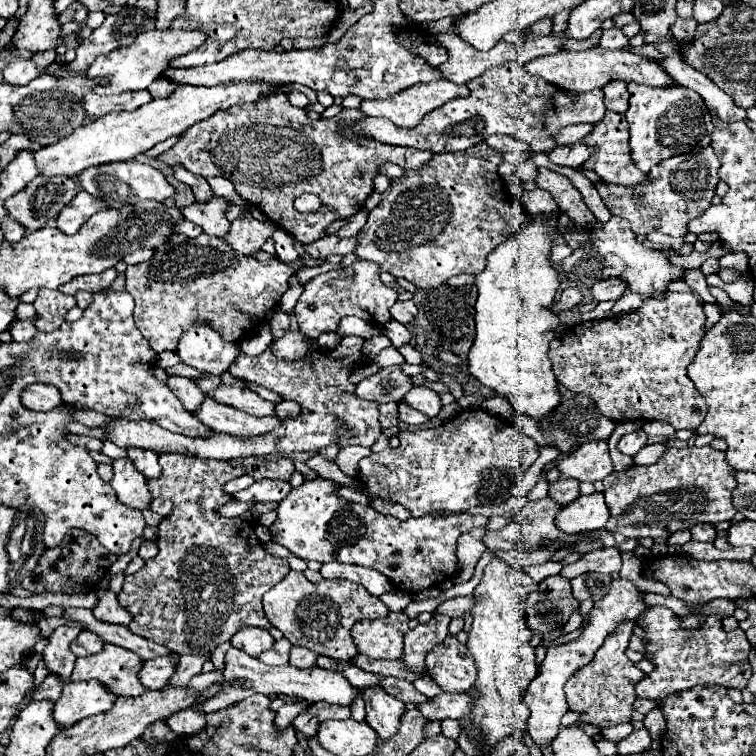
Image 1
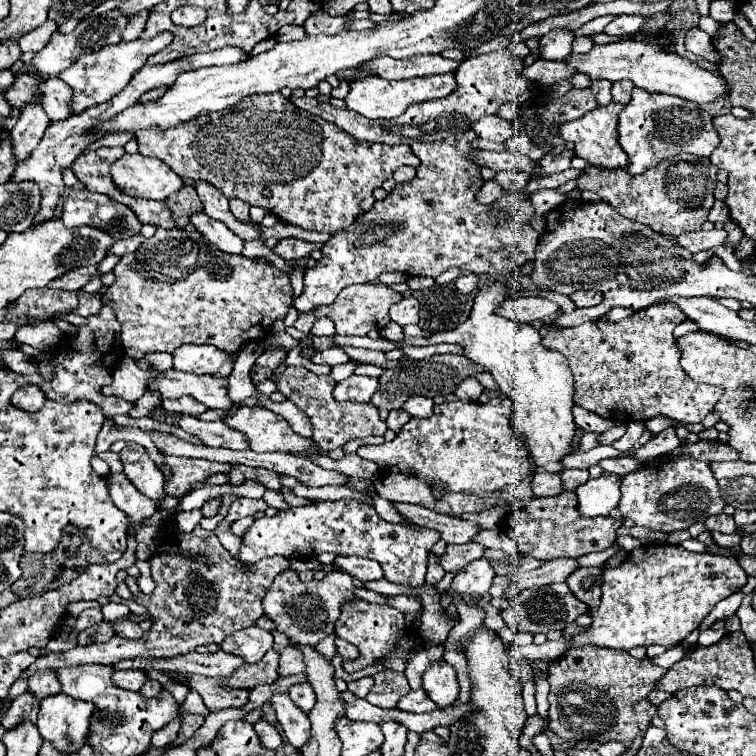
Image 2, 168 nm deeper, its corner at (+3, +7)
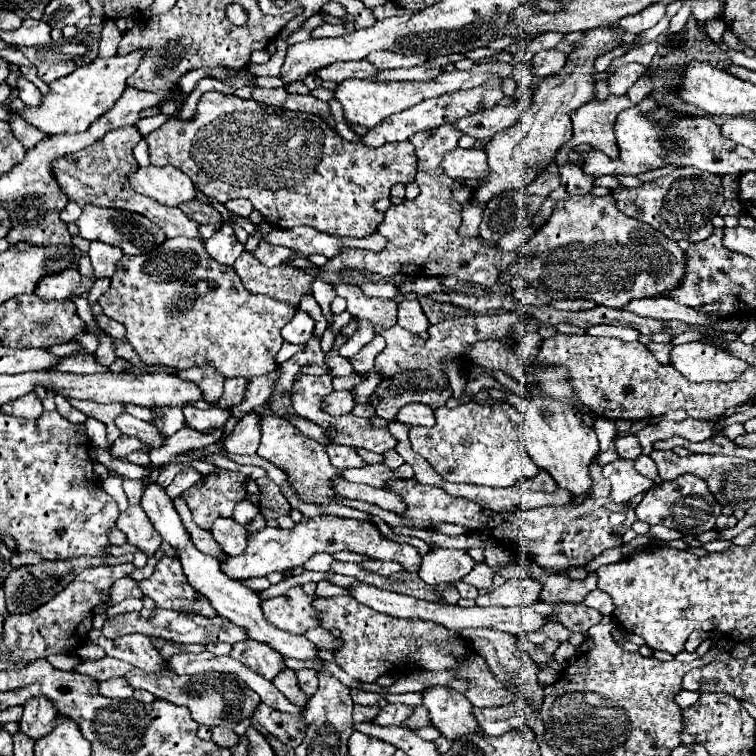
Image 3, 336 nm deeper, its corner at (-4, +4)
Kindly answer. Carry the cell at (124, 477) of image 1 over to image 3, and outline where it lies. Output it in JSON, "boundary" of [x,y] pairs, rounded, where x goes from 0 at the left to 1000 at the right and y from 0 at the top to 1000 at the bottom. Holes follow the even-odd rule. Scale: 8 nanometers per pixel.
{"boundary":[[[171,669],[155,685],[155,698],[168,709],[168,720],[184,725],[192,735],[202,735],[213,722],[213,709],[197,693],[187,669]]]}

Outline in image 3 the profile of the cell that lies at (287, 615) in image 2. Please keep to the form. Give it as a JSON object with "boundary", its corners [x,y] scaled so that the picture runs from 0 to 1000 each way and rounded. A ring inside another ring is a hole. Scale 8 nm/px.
{"boundary":[[[398,775],[385,778],[380,786],[345,796],[351,820],[372,833],[401,839],[406,831],[422,828],[411,804],[414,788],[406,788]]]}

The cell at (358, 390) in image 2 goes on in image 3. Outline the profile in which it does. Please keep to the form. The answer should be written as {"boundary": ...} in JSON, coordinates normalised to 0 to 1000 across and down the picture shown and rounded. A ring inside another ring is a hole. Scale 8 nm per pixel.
{"boundary":[[[454,516],[454,519],[438,519],[435,524],[427,526],[425,532],[425,542],[438,548],[438,550],[451,550],[464,545],[470,537],[470,529],[464,524],[464,516]]]}

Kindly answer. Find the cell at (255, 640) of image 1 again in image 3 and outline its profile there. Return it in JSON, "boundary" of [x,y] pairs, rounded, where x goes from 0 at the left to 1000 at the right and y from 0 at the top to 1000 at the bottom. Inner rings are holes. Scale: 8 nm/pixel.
{"boundary":[[[332,844],[319,852],[308,852],[306,868],[353,899],[361,899],[372,886],[377,886],[377,873],[369,862]]]}

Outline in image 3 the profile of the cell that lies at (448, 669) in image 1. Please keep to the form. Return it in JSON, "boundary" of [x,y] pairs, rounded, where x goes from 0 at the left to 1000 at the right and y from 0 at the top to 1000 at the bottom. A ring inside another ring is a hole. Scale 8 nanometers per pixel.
{"boundary":[[[589,907],[565,910],[560,915],[560,934],[567,939],[573,960],[597,981],[618,971],[639,971],[626,947],[626,934],[610,915]]]}

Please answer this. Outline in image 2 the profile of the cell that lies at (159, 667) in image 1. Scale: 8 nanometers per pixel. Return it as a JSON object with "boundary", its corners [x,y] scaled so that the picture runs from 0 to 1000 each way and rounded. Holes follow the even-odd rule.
{"boundary":[[[169,885],[169,888],[153,888],[151,890],[151,903],[161,906],[161,911],[185,914],[193,901],[196,901],[196,893],[188,885]]]}

